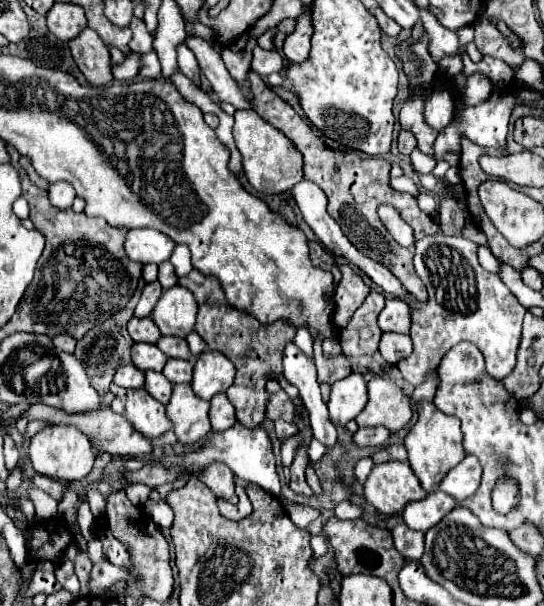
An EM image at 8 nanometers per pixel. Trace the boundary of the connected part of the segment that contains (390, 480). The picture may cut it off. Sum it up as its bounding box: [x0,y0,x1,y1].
[363,461,427,515]

